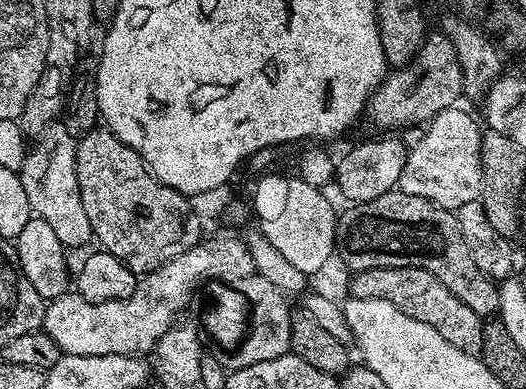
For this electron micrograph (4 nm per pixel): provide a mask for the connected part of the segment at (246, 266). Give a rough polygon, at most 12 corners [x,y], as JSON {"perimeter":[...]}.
{"perimeter":[[242,238],[210,239],[142,276],[127,299],[50,300],[65,355],[137,355],[202,283],[256,274]]}

